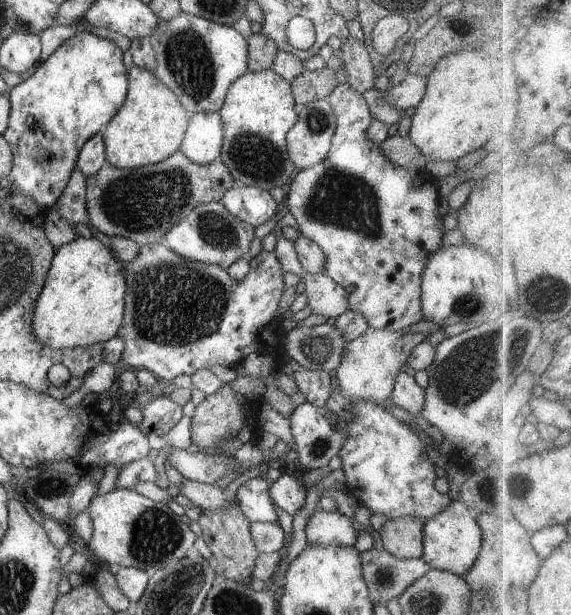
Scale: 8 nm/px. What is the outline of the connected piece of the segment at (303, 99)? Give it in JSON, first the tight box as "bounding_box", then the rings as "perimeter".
{"bounding_box":[292,67,339,105],"perimeter":[[[324,67],[311,71],[305,69],[292,82],[292,94],[297,105],[305,105],[315,100],[327,99],[328,95],[339,85],[336,71]]]}

